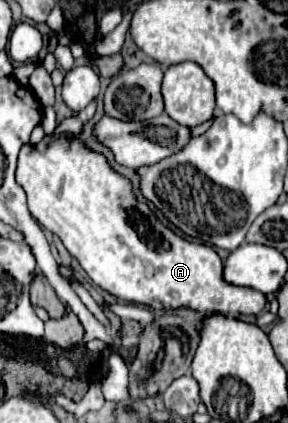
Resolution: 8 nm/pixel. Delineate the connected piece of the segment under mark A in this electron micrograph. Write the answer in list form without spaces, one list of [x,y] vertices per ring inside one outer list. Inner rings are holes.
[[[90,103],[90,105],[88,105],[86,109],[82,109],[80,113],[72,115],[72,117],[64,117],[64,119],[56,125],[54,133],[42,137],[40,143],[36,143],[36,145],[30,145],[30,143],[22,145],[22,153],[18,155],[16,181],[18,181],[18,185],[20,185],[20,187],[26,191],[26,195],[28,195],[28,209],[30,209],[30,213],[34,215],[34,219],[36,219],[44,229],[48,229],[48,231],[52,231],[54,235],[58,235],[60,241],[64,243],[64,247],[68,249],[68,253],[78,259],[78,263],[80,263],[82,269],[88,273],[88,277],[90,277],[96,285],[100,285],[104,291],[108,291],[110,295],[114,295],[114,297],[120,299],[120,301],[130,301],[130,303],[138,303],[138,305],[148,305],[148,307],[152,307],[152,309],[180,309],[180,307],[186,307],[186,309],[194,309],[194,311],[200,311],[200,313],[222,313],[222,315],[232,315],[232,317],[236,317],[236,315],[258,315],[258,313],[262,313],[264,307],[266,307],[266,297],[264,297],[262,293],[258,293],[256,289],[238,287],[238,285],[226,283],[224,277],[222,277],[222,259],[220,259],[220,255],[214,251],[214,247],[204,245],[204,243],[192,243],[192,241],[188,241],[184,237],[176,235],[176,233],[169,228],[164,227],[161,222],[154,223],[154,221],[150,221],[154,224],[154,229],[148,229],[148,231],[146,231],[146,233],[154,233],[154,239],[152,239],[154,243],[150,243],[148,239],[146,239],[146,241],[140,239],[140,233],[134,229],[134,225],[132,225],[132,221],[130,221],[130,211],[135,209],[135,211],[140,213],[143,217],[146,217],[146,219],[159,220],[149,208],[148,203],[143,202],[141,206],[138,204],[136,193],[134,193],[134,189],[132,189],[132,181],[126,179],[124,175],[116,173],[116,171],[110,167],[108,159],[106,159],[102,153],[96,153],[96,151],[88,149],[88,147],[82,143],[82,139],[80,139],[82,129],[84,129],[84,125],[94,117],[94,111],[96,111],[96,103]]]

